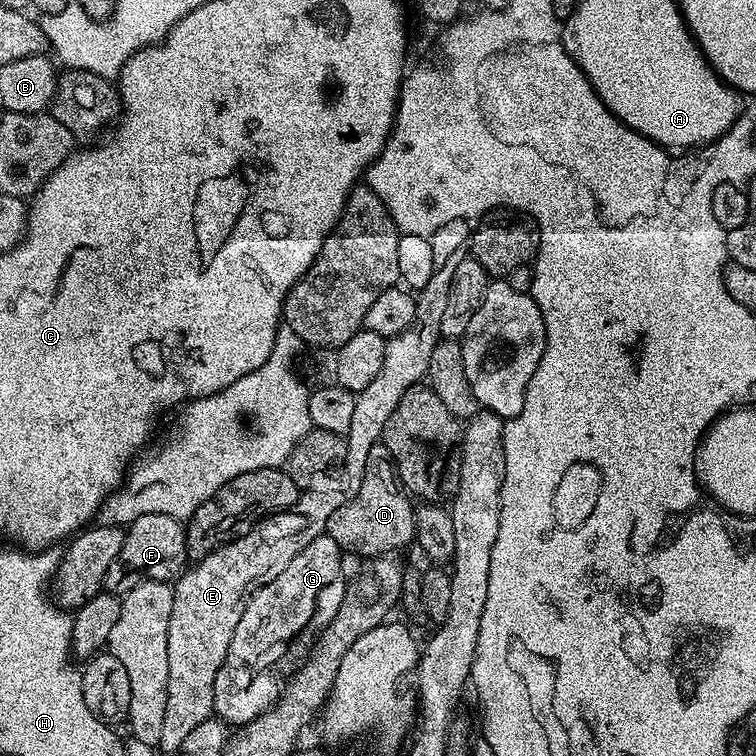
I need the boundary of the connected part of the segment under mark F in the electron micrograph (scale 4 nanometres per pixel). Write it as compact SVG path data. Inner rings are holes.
M142 514L142 518L127 525L122 550L112 561L104 579L104 587L109 592L119 593L147 580L172 582L185 571L188 563L188 533L185 525L170 514Z

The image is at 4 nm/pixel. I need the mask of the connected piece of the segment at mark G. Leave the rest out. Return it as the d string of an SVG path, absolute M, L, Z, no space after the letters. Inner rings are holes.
M327 534L314 538L307 544L266 586L257 588L254 595L245 603L244 613L238 622L238 630L234 630L234 638L230 638L230 650L226 654L226 662L218 670L218 678L214 678L213 713L229 726L243 726L268 711L280 697L286 683L286 677L307 657L317 636L338 614L338 606L342 606L346 576L344 580L344 564L340 561L342 549L334 538Z

